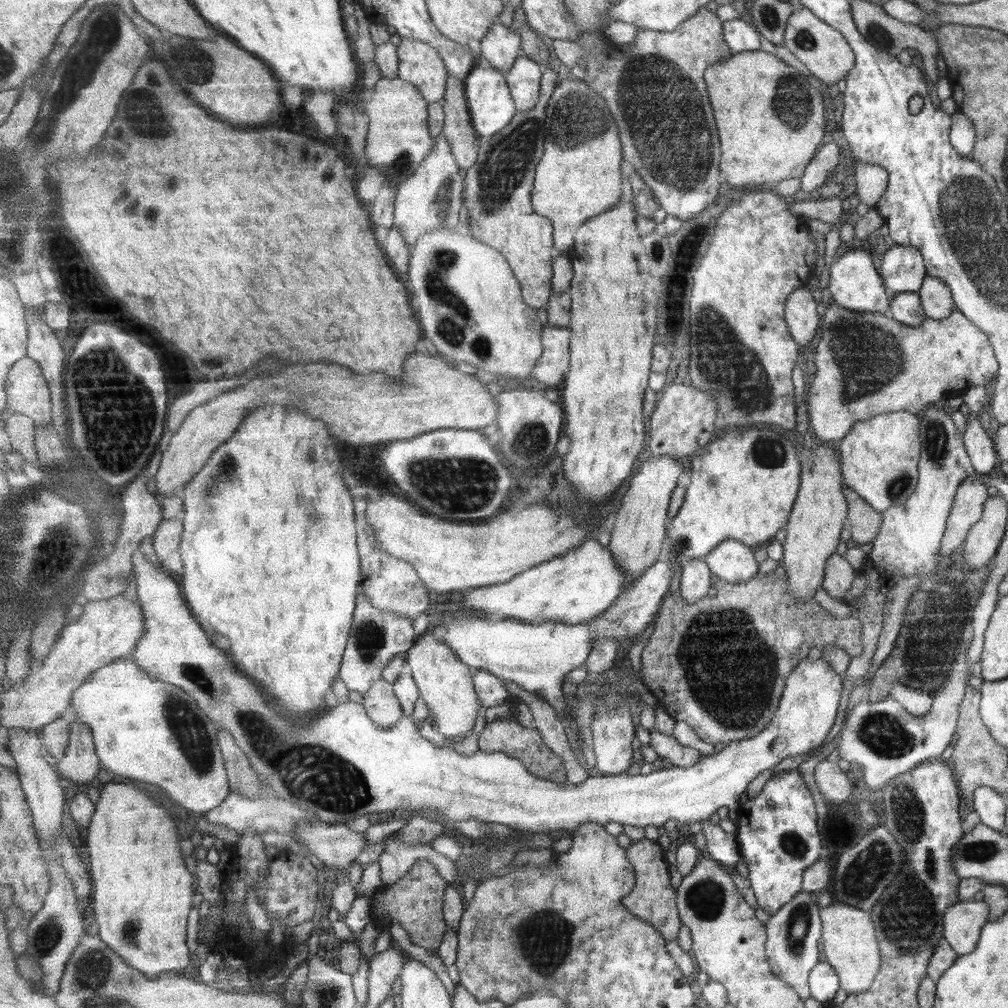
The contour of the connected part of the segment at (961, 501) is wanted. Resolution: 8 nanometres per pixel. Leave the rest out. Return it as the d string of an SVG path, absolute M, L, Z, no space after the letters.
M971 475L959 483L940 540L940 558L948 559L949 554L962 545L969 528L980 519L987 498L987 488L979 477Z

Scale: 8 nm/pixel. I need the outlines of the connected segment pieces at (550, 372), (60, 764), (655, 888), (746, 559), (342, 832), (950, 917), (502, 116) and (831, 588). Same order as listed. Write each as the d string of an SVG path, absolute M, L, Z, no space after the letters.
M549 324L544 327L544 354L535 366L533 377L549 388L564 384L571 369L572 352L570 343L571 332L565 327L555 327Z
M71 718L70 743L65 756L58 760L55 767L60 776L68 778L73 783L85 784L93 782L101 772L100 756L91 727L80 719Z
M645 838L639 842L632 840L626 850L629 861L632 862L637 872L637 886L631 894L624 898L624 904L633 915L655 926L668 941L677 941L680 928L684 925L680 918L675 892L671 888L671 874L665 860L665 852L655 841Z
M724 539L702 561L717 578L730 583L749 580L758 572L757 561L753 560L749 547L733 539Z
M320 819L303 821L296 826L296 836L329 869L343 870L351 866L367 845L363 833L355 832L347 824L334 826Z
M959 901L944 911L942 939L957 955L969 954L975 948L981 927L987 922L985 902Z
M477 64L465 80L466 97L473 124L479 136L493 136L501 132L518 113L516 102L506 76L493 66Z
M834 552L826 560L820 587L831 598L839 598L843 601L855 576L857 576L856 572L844 557Z

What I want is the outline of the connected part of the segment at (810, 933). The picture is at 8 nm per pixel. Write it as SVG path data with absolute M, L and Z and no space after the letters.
M799 891L789 903L779 908L770 916L764 925L766 942L764 951L769 970L775 978L789 985L801 1000L810 997L808 988L808 972L818 963L817 944L820 941L820 908L813 893Z

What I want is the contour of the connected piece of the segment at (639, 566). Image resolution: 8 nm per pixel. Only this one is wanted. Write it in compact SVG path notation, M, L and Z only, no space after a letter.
M675 456L651 457L631 479L628 490L622 498L622 506L609 544L616 563L626 570L631 579L640 578L646 570L660 560L663 542L668 537L668 512L672 504L673 491L683 474L683 466Z

